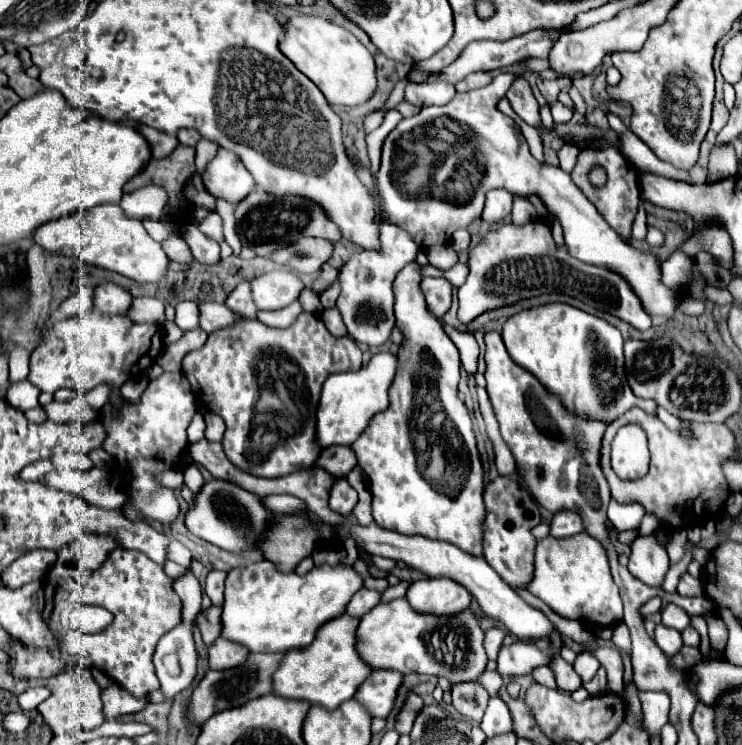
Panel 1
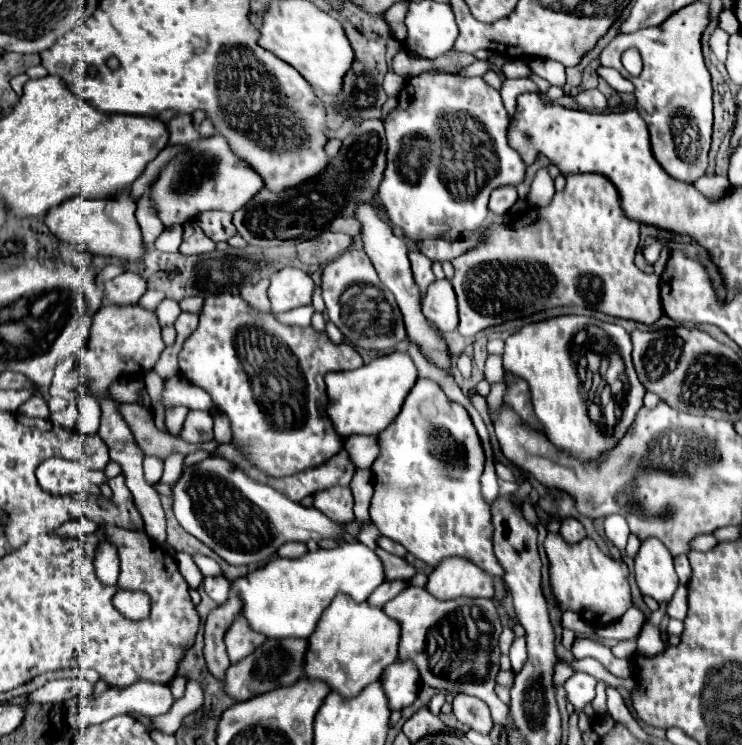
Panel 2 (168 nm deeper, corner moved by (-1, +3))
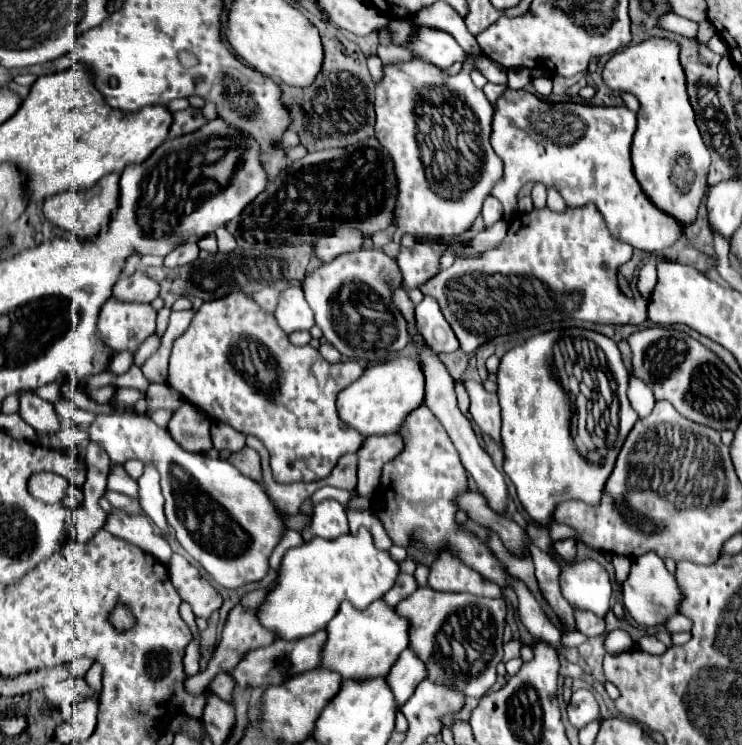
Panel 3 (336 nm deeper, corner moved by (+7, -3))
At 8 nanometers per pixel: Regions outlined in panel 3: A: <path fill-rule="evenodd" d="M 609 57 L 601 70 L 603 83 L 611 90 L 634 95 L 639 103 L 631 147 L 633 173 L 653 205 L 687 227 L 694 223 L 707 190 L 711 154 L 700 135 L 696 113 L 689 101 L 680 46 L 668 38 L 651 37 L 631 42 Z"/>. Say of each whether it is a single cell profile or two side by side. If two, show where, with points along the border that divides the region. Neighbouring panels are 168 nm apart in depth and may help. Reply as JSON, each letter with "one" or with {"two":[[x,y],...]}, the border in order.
{"A":"one"}

